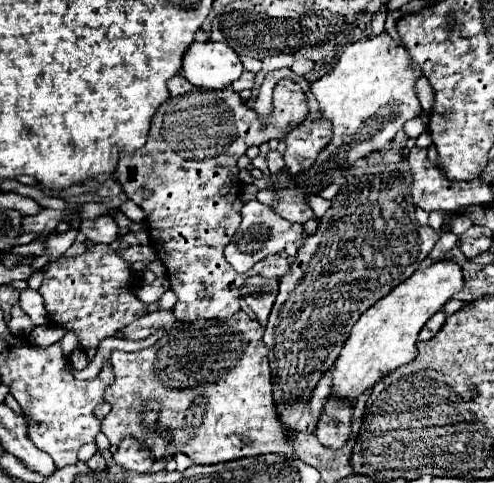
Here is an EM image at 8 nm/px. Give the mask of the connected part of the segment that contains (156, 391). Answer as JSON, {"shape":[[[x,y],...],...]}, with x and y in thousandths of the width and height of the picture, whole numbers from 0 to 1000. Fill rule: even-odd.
{"shape":[[[484,644],[464,660],[407,660],[395,669],[366,669],[338,685],[314,714],[277,731],[229,727],[225,756],[233,785],[213,810],[213,830],[225,834],[229,847],[204,876],[204,892],[217,901],[221,917],[241,921],[253,901],[265,901],[294,917],[318,950],[326,950],[334,934],[346,942],[374,938],[383,950],[391,950],[391,959],[411,963],[532,938],[593,938],[593,909],[581,905],[549,822],[553,810],[532,685],[532,673],[516,669],[500,648]],[[298,826],[314,826],[330,839],[322,880],[334,880],[346,892],[342,905],[314,896],[314,888],[298,892],[285,880],[289,830]]]}

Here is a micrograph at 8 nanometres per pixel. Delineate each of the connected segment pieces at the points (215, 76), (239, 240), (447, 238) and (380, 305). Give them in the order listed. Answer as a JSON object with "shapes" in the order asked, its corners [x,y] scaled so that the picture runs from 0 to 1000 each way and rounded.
{"shapes":[[[[391,85],[370,110],[370,159],[411,184],[455,184],[492,151],[480,110],[455,89]]],[[[516,412],[516,416],[504,416],[504,420],[492,424],[492,433],[488,433],[488,466],[476,478],[476,487],[468,491],[468,503],[455,511],[455,536],[476,561],[496,565],[520,540],[536,536],[540,528],[569,524],[581,503],[605,503],[609,495],[613,495],[613,470],[605,462],[577,458],[573,449],[565,449],[557,441],[553,429],[540,429],[540,424],[532,424],[532,420],[524,420]]],[[[897,470],[897,478],[901,478],[901,482],[889,491],[889,499],[881,503],[877,520],[868,524],[868,536],[872,536],[872,540],[885,540],[897,524],[913,520],[913,516],[925,507],[925,487],[917,487],[905,470]]],[[[885,540],[860,553],[856,561],[840,561],[832,578],[816,582],[808,594],[800,594],[779,619],[767,619],[755,636],[747,636],[727,665],[715,673],[715,685],[706,702],[698,706],[686,743],[674,756],[674,801],[670,801],[670,822],[686,830],[706,830],[715,834],[735,810],[751,805],[767,785],[779,776],[796,772],[804,760],[836,747],[844,739],[844,694],[856,681],[856,673],[868,665],[877,648],[885,648],[921,607],[937,598],[937,565],[925,545],[913,540]]]]}

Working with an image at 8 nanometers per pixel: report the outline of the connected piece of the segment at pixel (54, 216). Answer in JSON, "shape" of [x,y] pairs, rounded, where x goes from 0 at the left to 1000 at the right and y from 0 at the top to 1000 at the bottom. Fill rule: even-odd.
{"shape":[[[83,433],[83,441],[67,449],[47,449],[47,482],[59,478],[87,478],[87,474],[111,474],[115,462],[123,458],[123,437],[111,433]]]}

